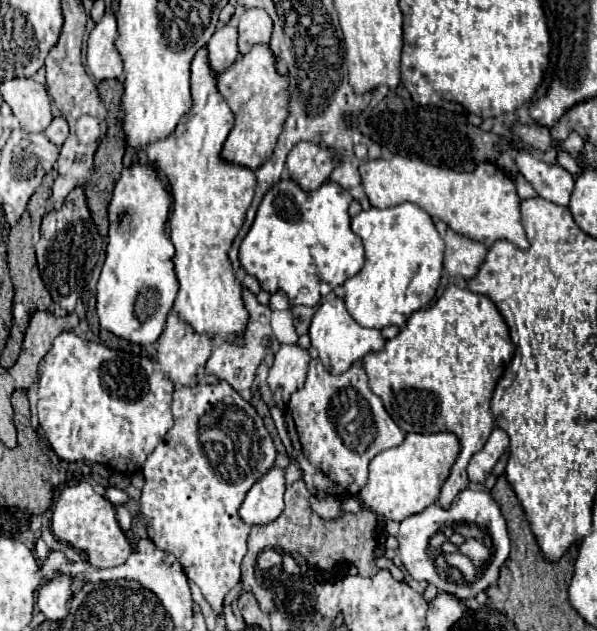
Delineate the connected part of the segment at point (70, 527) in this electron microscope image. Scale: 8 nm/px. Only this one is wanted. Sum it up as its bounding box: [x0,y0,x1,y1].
[52,483,132,569]

